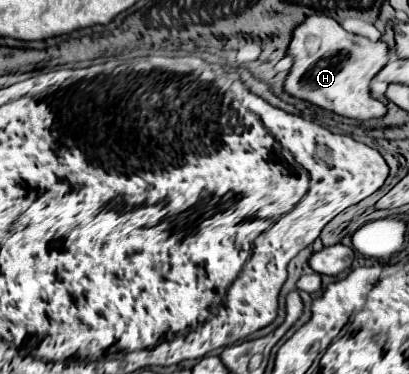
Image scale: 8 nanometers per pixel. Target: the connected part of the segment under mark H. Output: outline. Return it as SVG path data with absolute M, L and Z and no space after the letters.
M309 16L295 28L287 50L287 54L293 56L293 68L285 80L285 92L345 118L381 118L385 116L387 108L379 100L371 98L369 82L387 64L387 52L389 48L381 40L371 42L369 38L351 34L329 16Z

